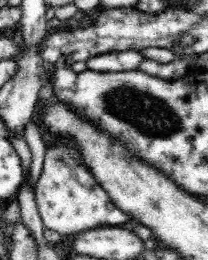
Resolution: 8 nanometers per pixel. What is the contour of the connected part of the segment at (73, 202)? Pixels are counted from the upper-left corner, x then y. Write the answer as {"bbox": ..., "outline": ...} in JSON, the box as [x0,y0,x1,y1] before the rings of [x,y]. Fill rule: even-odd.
{"bbox":[34,140,130,238],"outline":[[[51,140],[44,155],[43,169],[34,187],[35,201],[44,226],[57,231],[63,238],[80,231],[105,226],[122,226],[130,219],[109,197],[109,194],[91,175],[78,149],[67,141]]]}

